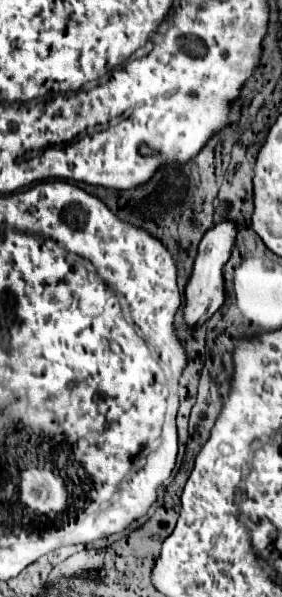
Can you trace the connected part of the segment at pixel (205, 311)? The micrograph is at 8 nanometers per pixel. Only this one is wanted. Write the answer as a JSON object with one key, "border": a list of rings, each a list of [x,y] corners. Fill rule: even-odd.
{"border":[[[219,222],[215,224],[201,240],[199,252],[195,258],[193,274],[189,278],[189,284],[185,288],[187,296],[187,306],[185,306],[185,324],[195,326],[195,324],[205,324],[225,302],[225,286],[223,286],[223,266],[227,264],[231,256],[231,248],[235,244],[237,236],[237,224],[235,222]]]}

